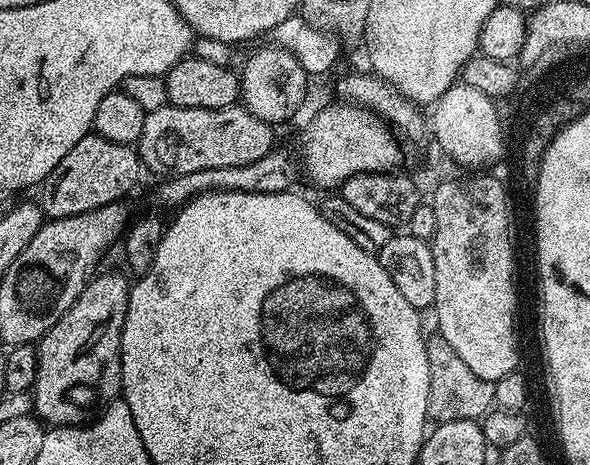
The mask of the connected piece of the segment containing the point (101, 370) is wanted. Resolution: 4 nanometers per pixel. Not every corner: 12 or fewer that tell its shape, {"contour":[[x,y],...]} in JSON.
{"contour":[[97,274],[39,340],[40,423],[121,394],[130,279]]}

